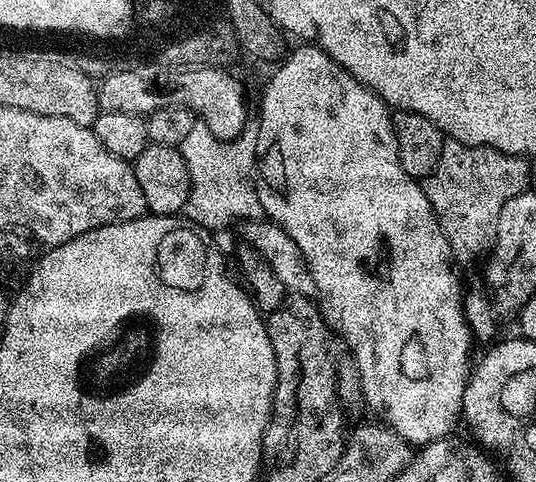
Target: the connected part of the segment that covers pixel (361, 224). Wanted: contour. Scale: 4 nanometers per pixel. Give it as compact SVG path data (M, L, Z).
M310 42L298 47L302 48L296 49L290 57L287 55L277 65L279 68L271 74L270 81L262 92L262 117L256 121L258 130L256 176L260 206L263 213L275 224L279 224L292 238L292 242L296 242L296 246L300 246L300 254L304 254L312 270L312 278L318 287L322 318L337 335L339 332L346 339L347 346L351 348L347 349L352 353L358 367L362 379L362 399L368 405L369 411L371 408L372 411L379 412L383 416L379 417L389 425L389 428L411 446L447 439L453 433L450 431L462 420L464 390L472 371L472 359L470 360L472 337L462 309L464 288L458 285L458 276L454 273L456 261L450 243L442 233L440 222L428 202L426 191L422 189L421 183L415 177L408 175L404 166L400 166L391 109L371 88L365 88L359 80L352 78L352 74L348 74L348 70L341 68L323 48Z

